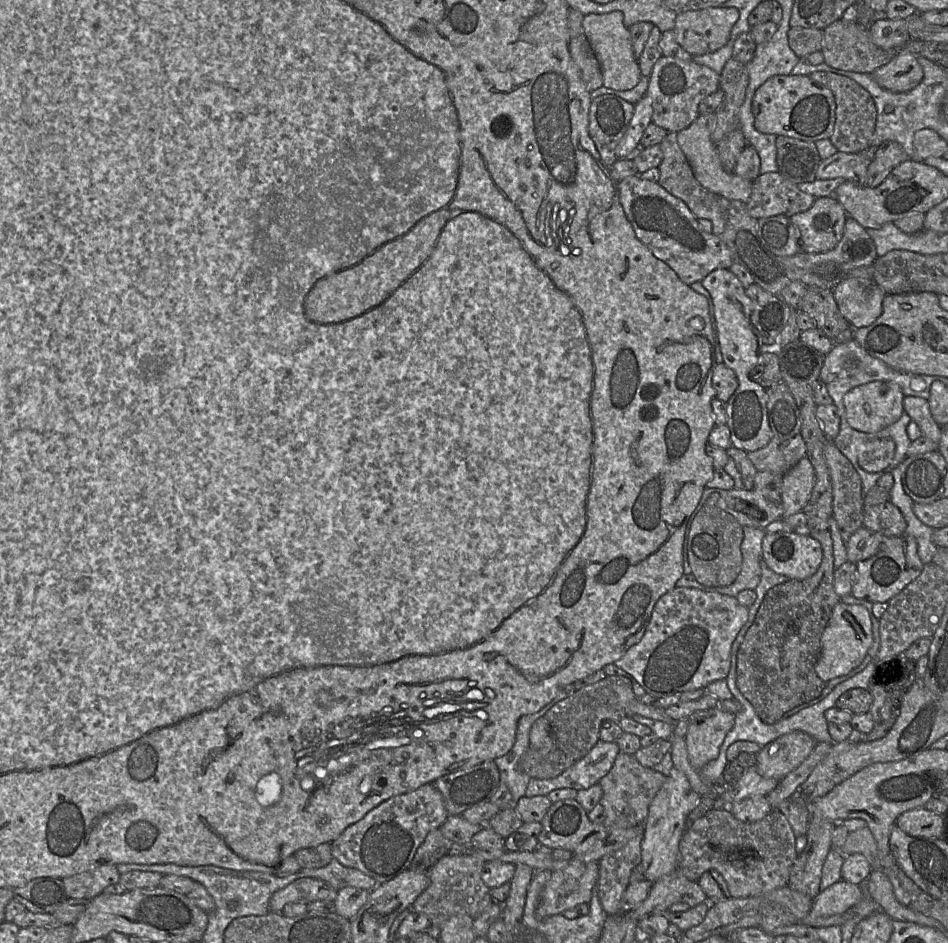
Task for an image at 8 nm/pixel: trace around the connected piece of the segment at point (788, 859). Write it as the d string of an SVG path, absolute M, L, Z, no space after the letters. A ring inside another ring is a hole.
M712 809L684 831L679 843L678 870L692 882L697 882L704 872L715 870L727 883L730 897L759 896L787 885L791 866L798 855L795 839L788 820L778 810L771 810L759 821L742 822L726 809Z

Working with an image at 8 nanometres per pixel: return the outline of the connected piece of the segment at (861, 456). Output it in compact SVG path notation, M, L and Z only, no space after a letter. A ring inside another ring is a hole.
M891 438L871 440L860 445L857 459L860 467L869 473L886 469L895 455L896 445Z

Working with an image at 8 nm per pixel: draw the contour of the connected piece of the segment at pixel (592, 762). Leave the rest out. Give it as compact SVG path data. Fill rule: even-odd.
M598 740L589 753L575 762L559 776L551 779L530 778L525 796L547 795L560 788L576 791L597 784L612 768L620 752L616 742Z

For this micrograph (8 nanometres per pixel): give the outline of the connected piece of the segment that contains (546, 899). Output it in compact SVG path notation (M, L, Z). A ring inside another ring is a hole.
M572 859L571 863L565 868L551 872L551 877L544 886L536 909L537 916L544 919L553 915L562 914L579 904L589 904L593 890L597 886L598 878L598 863L594 861L585 863L579 859Z

